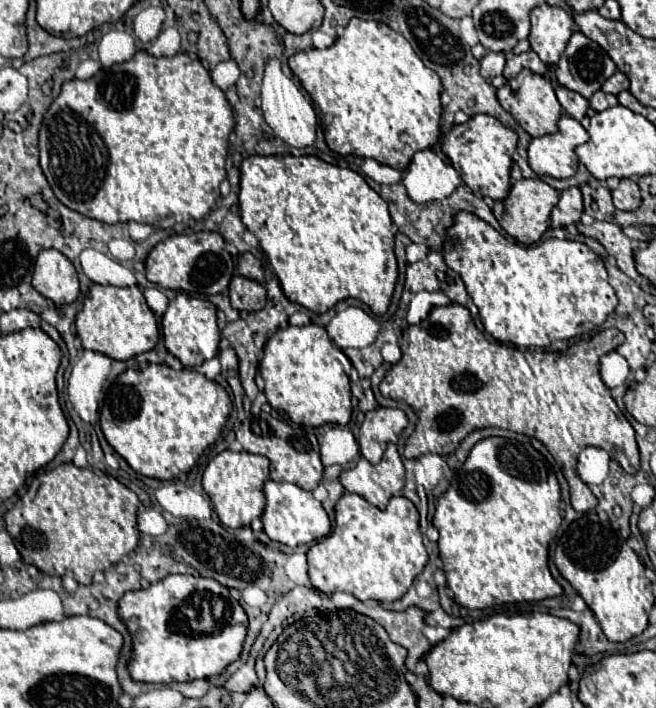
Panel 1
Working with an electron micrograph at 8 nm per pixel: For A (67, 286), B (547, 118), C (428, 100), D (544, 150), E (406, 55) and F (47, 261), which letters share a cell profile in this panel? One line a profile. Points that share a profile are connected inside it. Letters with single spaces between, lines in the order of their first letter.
A F
B
C E
D

